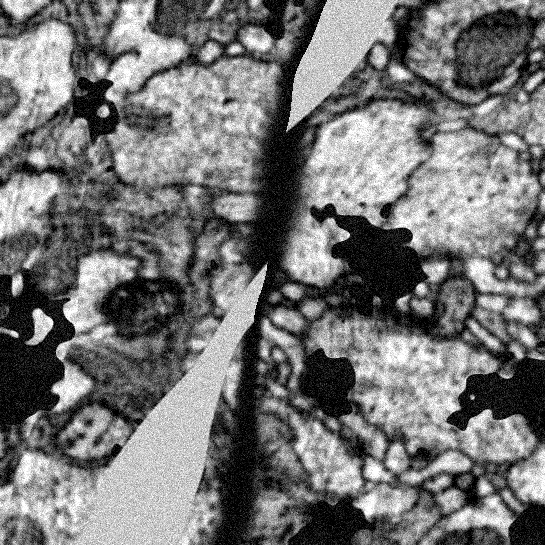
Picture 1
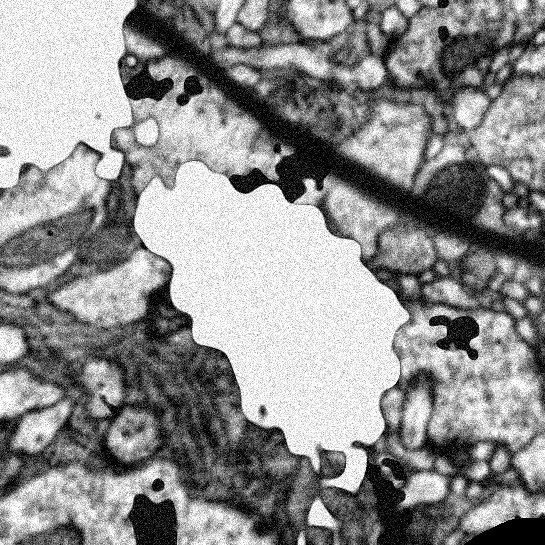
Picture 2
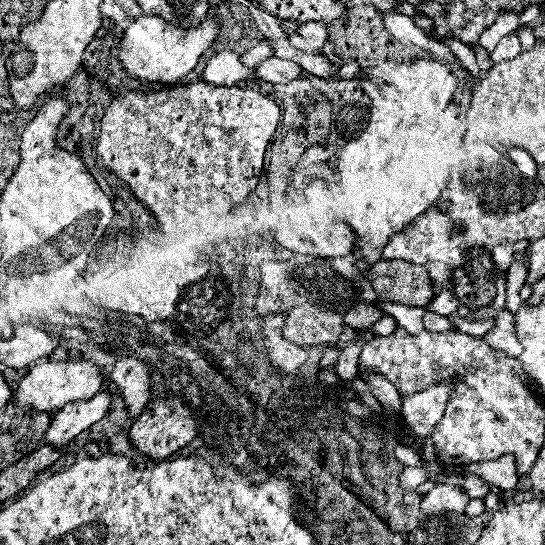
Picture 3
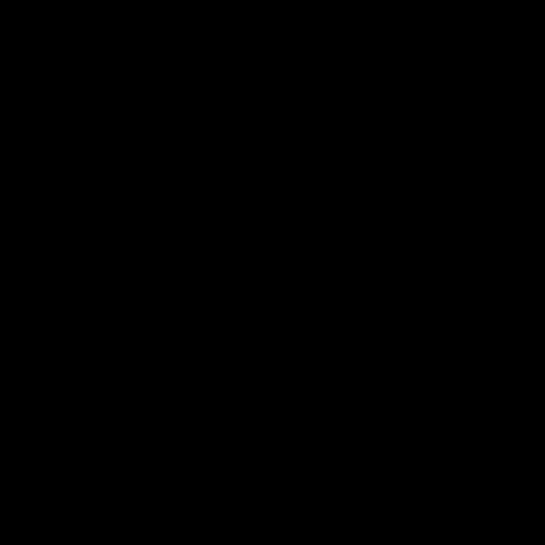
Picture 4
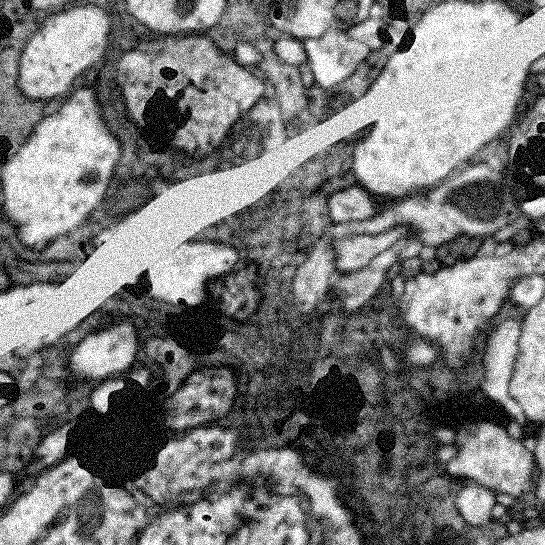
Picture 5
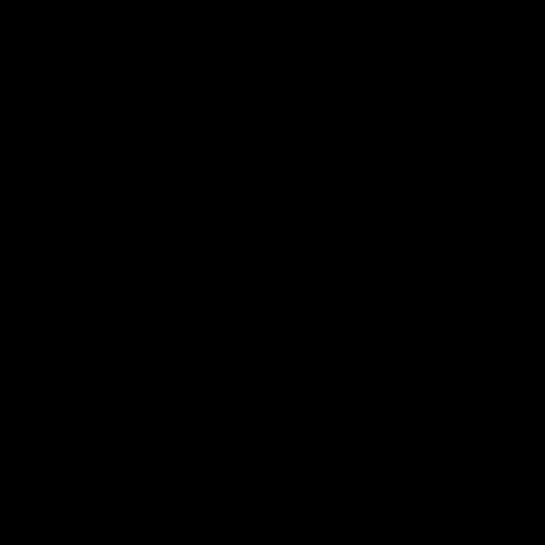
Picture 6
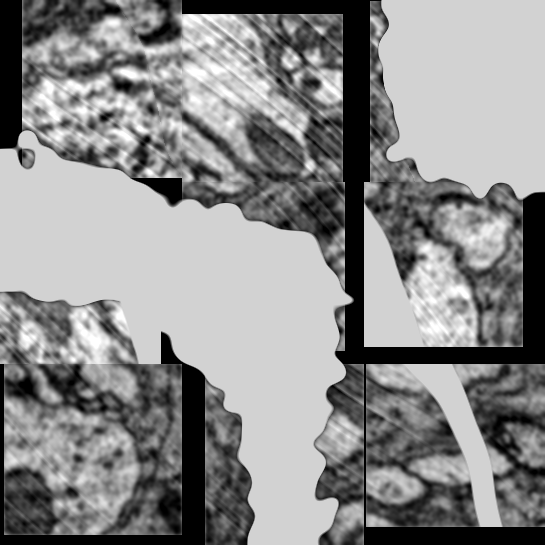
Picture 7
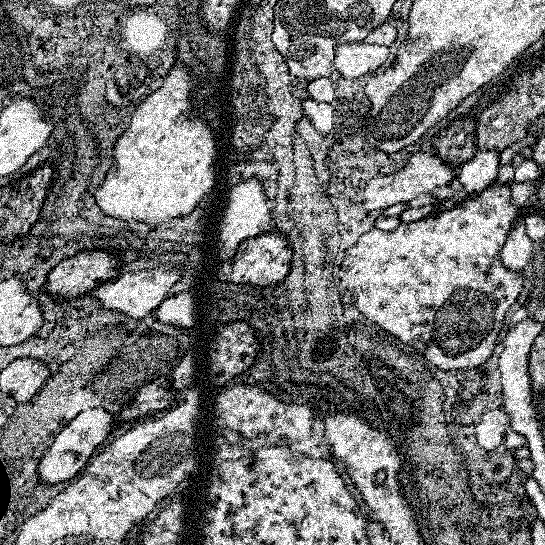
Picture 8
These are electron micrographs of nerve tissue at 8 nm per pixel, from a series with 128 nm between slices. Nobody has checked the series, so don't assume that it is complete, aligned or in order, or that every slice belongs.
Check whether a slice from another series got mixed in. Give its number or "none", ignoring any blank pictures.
none

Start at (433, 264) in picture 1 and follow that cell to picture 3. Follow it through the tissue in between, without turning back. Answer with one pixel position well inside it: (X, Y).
(503, 255)

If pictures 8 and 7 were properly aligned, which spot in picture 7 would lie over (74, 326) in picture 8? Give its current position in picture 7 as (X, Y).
(514, 476)

